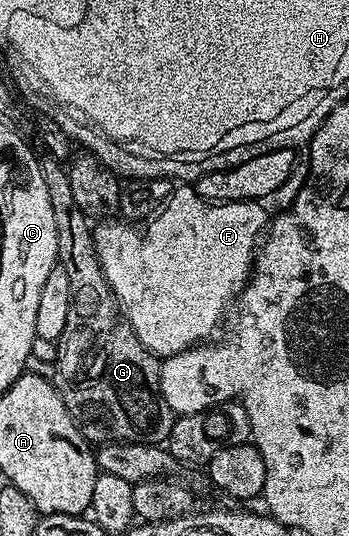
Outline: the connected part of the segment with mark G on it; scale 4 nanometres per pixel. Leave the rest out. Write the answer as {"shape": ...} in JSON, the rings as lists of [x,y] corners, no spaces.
{"shape":[[[44,156],[41,172],[45,188],[49,191],[49,204],[53,206],[53,220],[57,223],[58,264],[65,267],[69,275],[69,319],[65,319],[65,331],[61,331],[55,349],[55,377],[53,384],[61,395],[75,426],[91,443],[128,441],[129,443],[149,443],[163,445],[176,419],[169,403],[161,395],[159,386],[160,358],[148,351],[137,339],[131,322],[123,316],[121,306],[115,299],[115,292],[103,274],[99,256],[95,254],[95,234],[92,222],[83,214],[81,207],[73,200],[73,187],[64,162],[52,156]]]}

